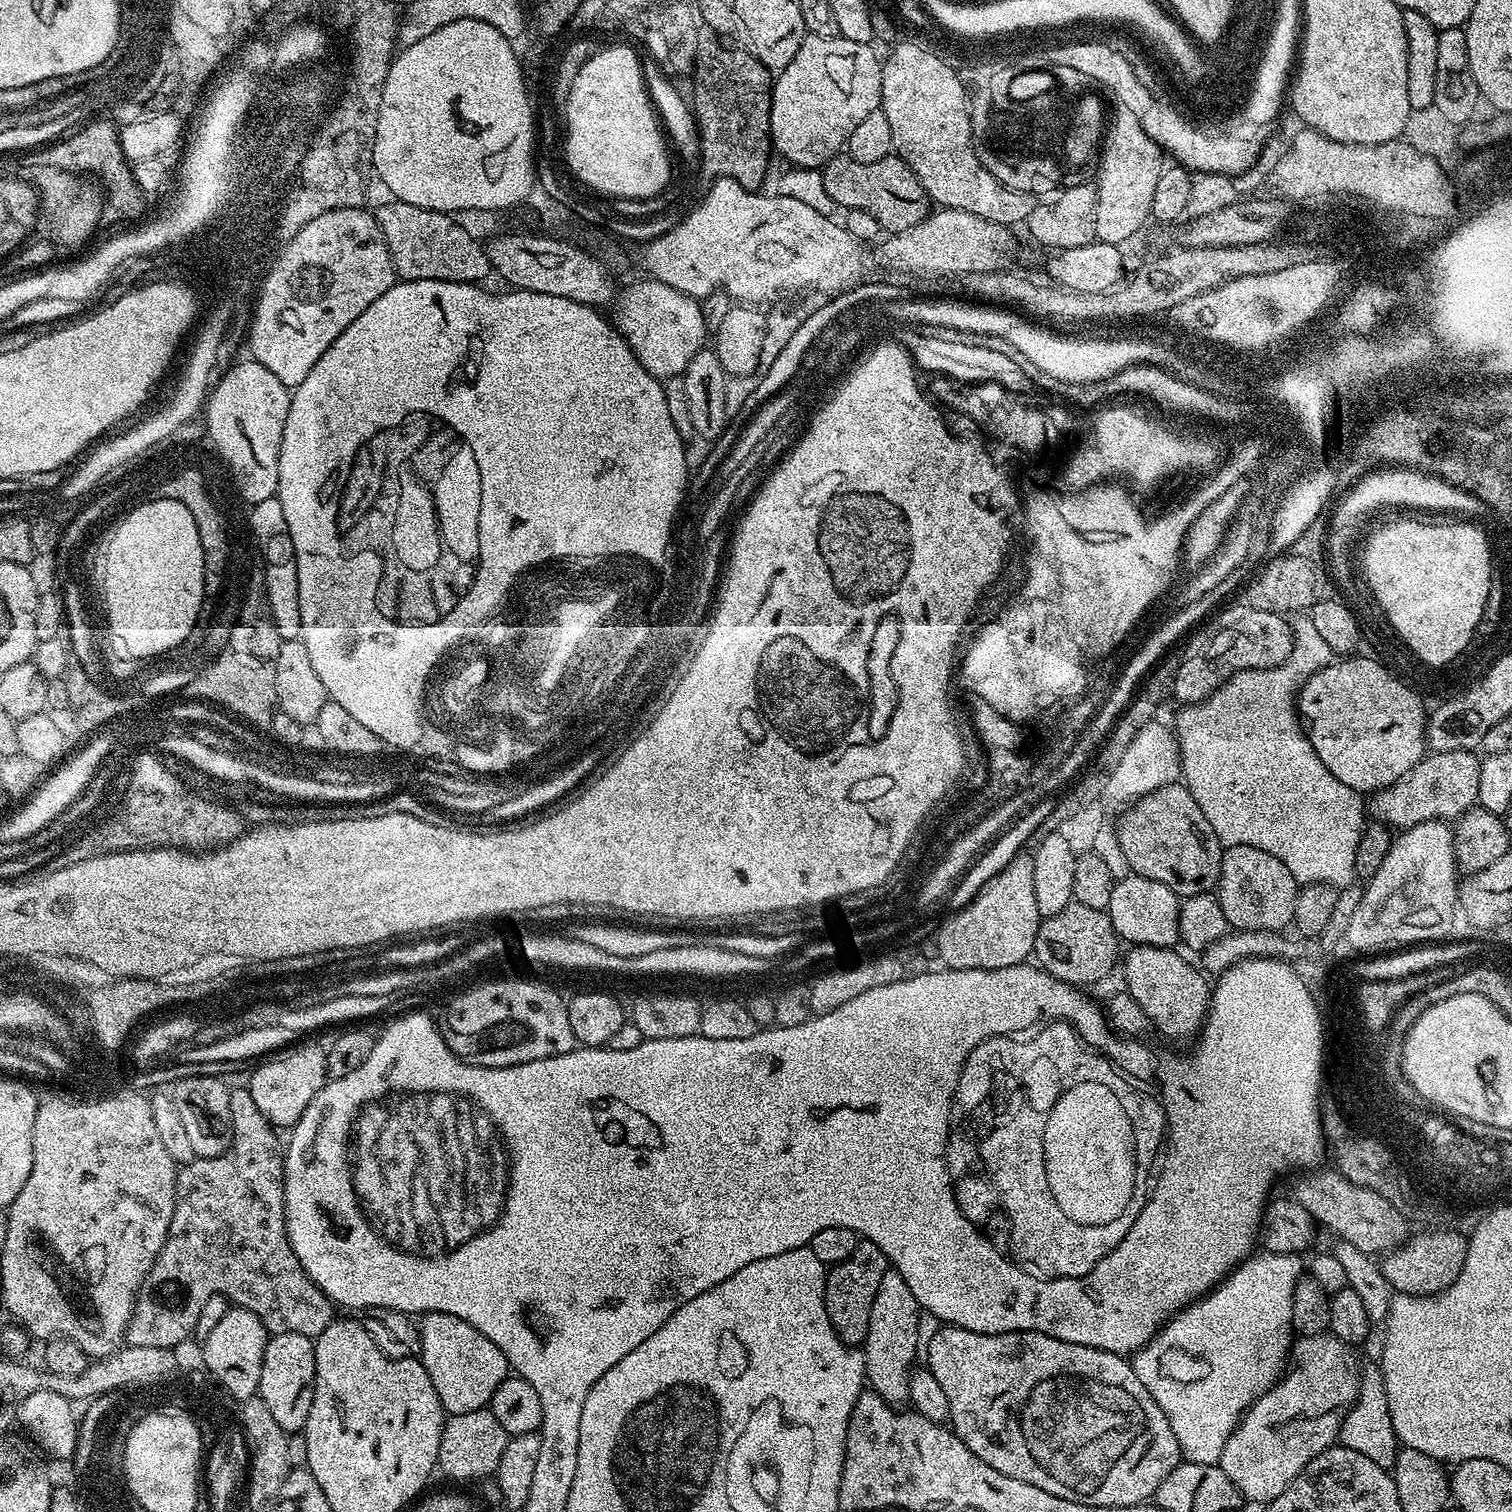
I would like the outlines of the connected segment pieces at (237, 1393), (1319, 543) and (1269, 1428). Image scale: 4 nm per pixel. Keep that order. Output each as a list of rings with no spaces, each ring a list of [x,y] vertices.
[[[232,1306],[226,1314],[222,1314],[222,1318],[218,1318],[218,1326],[214,1326],[214,1330],[210,1330],[210,1334],[202,1342],[203,1367],[211,1373],[217,1372],[225,1393],[231,1399],[233,1396],[236,1402],[246,1401],[260,1391],[262,1354],[268,1345],[269,1335],[258,1314]]]
[[[1317,522],[1309,526],[1292,547],[1283,554],[1273,555],[1273,560],[1261,570],[1260,576],[1256,576],[1248,584],[1242,596],[1243,603],[1254,606],[1254,610],[1270,610],[1281,614],[1288,612],[1307,613],[1318,601],[1325,599],[1327,588],[1330,588],[1330,577],[1326,563],[1326,528],[1323,523]]]
[[[1331,1334],[1297,1339],[1294,1344],[1296,1365],[1293,1368],[1291,1365],[1273,1388],[1259,1396],[1241,1416],[1240,1425],[1230,1434],[1230,1438],[1226,1438],[1226,1446],[1222,1446],[1219,1465],[1226,1470],[1226,1478],[1238,1486],[1245,1501],[1253,1500],[1257,1506],[1269,1504],[1290,1486],[1290,1482],[1294,1482],[1294,1478],[1298,1478],[1298,1474],[1302,1474],[1313,1458],[1337,1443],[1344,1416],[1360,1394],[1362,1368],[1359,1363],[1356,1365],[1356,1356],[1352,1352],[1355,1352],[1353,1345]]]

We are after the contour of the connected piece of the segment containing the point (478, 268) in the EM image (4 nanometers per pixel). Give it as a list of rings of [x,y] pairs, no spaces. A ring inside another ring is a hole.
[[[393,199],[392,204],[381,203],[374,215],[384,235],[392,264],[401,281],[437,280],[459,284],[480,284],[493,275],[487,247],[479,244],[462,225],[459,219],[447,212],[426,210],[422,206],[410,206]]]

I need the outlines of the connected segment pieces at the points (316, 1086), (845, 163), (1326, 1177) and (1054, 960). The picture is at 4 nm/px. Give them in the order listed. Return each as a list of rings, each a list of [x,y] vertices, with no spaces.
[[[293,1043],[277,1051],[271,1058],[257,1063],[252,1077],[246,1081],[250,1098],[254,1098],[254,1106],[258,1106],[258,1110],[262,1110],[266,1119],[280,1130],[291,1129],[296,1119],[304,1112],[306,1105],[315,1098],[318,1090],[324,1088],[328,1080],[326,1070],[328,1054],[325,1045],[300,1043]]]
[[[837,154],[823,165],[822,171],[826,194],[830,194],[837,206],[844,210],[861,208],[874,214],[885,233],[910,230],[910,226],[922,222],[929,215],[930,201],[926,190],[918,182],[907,162],[895,154],[869,164],[858,162],[847,154]]]
[[[1335,1170],[1331,1173],[1324,1171],[1319,1176],[1305,1171],[1301,1176],[1292,1184],[1291,1198],[1310,1212],[1319,1225],[1337,1232],[1334,1234],[1339,1239],[1352,1242],[1358,1250],[1369,1254],[1387,1254],[1408,1239],[1409,1222],[1381,1194],[1365,1186],[1356,1186]]]
[[[1073,902],[1066,906],[1066,910],[1058,910],[1058,914],[1041,919],[1036,935],[1034,960],[1055,980],[1073,986],[1085,986],[1084,984],[1096,984],[1099,980],[1106,979],[1115,968],[1117,971],[1121,952],[1122,941],[1116,935],[1107,911]]]

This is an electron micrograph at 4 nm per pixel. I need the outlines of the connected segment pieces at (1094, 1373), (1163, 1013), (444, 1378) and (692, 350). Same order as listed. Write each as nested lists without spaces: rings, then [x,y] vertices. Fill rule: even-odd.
[[[951,1326],[940,1327],[933,1336],[927,1337],[926,1343],[926,1366],[934,1378],[938,1378],[938,1386],[942,1386],[942,1394],[946,1394],[946,1402],[950,1404],[948,1420],[952,1431],[959,1440],[966,1442],[970,1451],[982,1458],[982,1462],[986,1462],[986,1466],[994,1466],[994,1470],[1010,1474],[1010,1478],[1018,1478],[1018,1482],[1030,1482],[1030,1486],[1039,1486],[1049,1494],[1058,1494],[1058,1498],[1070,1498],[1070,1502],[1086,1502],[1086,1506],[1134,1506],[1151,1501],[1158,1486],[1162,1486],[1162,1478],[1166,1478],[1166,1474],[1181,1463],[1178,1438],[1174,1438],[1174,1430],[1166,1414],[1162,1414],[1162,1406],[1158,1406],[1150,1390],[1138,1382],[1138,1374],[1119,1352],[1062,1342],[1041,1332],[1006,1332],[991,1336],[985,1332],[971,1332]]]
[[[1145,944],[1129,947],[1122,956],[1123,987],[1138,1002],[1149,1021],[1160,1027],[1162,1035],[1195,1037],[1210,1007],[1210,980],[1197,965],[1196,969],[1176,951],[1175,947],[1159,948]]]
[[[425,1312],[419,1320],[420,1352],[418,1351],[418,1359],[424,1363],[426,1374],[430,1374],[430,1382],[434,1382],[434,1390],[438,1394],[440,1405],[443,1406],[445,1413],[457,1416],[466,1414],[470,1410],[488,1408],[492,1403],[494,1390],[498,1390],[498,1386],[502,1386],[502,1382],[510,1374],[506,1354],[502,1354],[502,1350],[498,1350],[498,1346],[494,1346],[494,1342],[490,1342],[486,1334],[474,1330],[470,1322],[462,1322],[462,1318],[449,1312]]]
[[[643,278],[637,284],[632,284],[628,289],[621,291],[615,297],[616,320],[614,327],[623,340],[630,346],[630,350],[638,358],[638,362],[651,376],[657,380],[665,382],[672,376],[679,376],[686,370],[690,358],[698,354],[701,348],[705,347],[707,338],[710,336],[710,324],[704,321],[704,312],[700,309],[701,301],[690,297],[684,292],[674,290],[666,286],[661,280]]]

